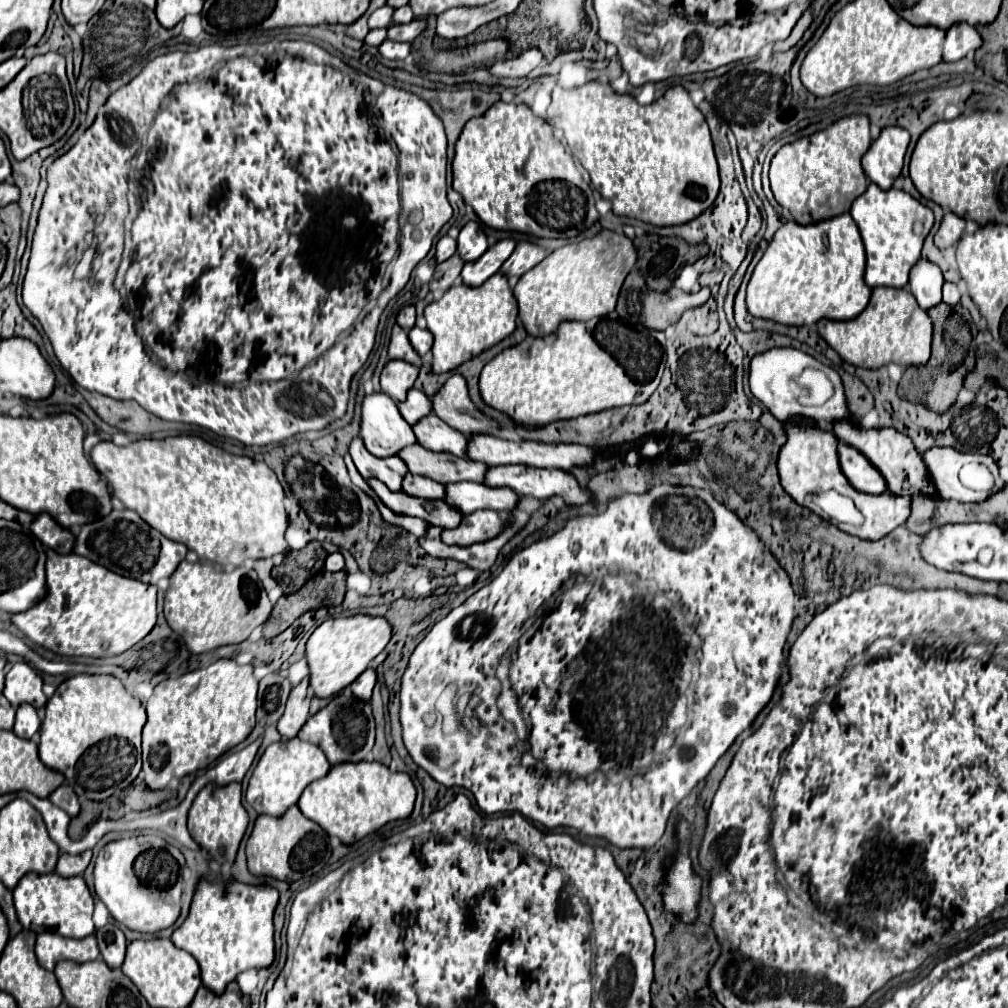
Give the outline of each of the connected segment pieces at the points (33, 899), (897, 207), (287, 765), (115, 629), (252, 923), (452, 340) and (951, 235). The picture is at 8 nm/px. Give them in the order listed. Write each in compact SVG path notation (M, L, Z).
M26 873L14 887L14 907L22 927L34 933L54 931L62 937L87 937L94 933L94 899L82 877L60 877L58 873Z
M870 183L868 189L852 203L850 215L860 229L866 247L866 285L902 289L908 283L910 269L920 259L922 243L934 225L932 211L900 189L882 191Z
M282 739L278 743L272 743L266 747L264 755L260 757L258 765L254 767L254 773L250 777L248 789L246 789L246 801L256 809L256 813L280 817L284 815L292 805L298 803L302 791L312 781L324 777L330 769L330 763L320 747L294 739Z
M56 551L46 553L46 585L48 595L38 605L24 613L12 615L12 623L30 641L66 657L112 657L128 651L140 639L144 639L156 625L156 587L126 579L82 555L58 555Z
M238 881L198 883L190 915L172 933L172 943L188 951L200 965L202 985L214 993L222 993L230 981L242 971L270 967L274 961L274 927L272 915L278 903L274 887L254 887Z
M496 273L480 287L450 287L442 299L432 301L424 309L424 317L428 331L434 335L432 373L446 373L506 339L516 329L518 303L512 295L512 289L508 287L506 275Z
M946 211L942 225L940 225L938 233L934 235L934 243L940 251L944 251L944 249L956 245L960 241L962 233L964 233L964 219L954 215L952 211Z

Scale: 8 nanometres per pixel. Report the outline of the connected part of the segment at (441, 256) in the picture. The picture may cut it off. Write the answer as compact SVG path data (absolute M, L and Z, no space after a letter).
M442 237L438 243L436 243L436 261L442 263L446 261L448 257L452 257L456 253L456 241L452 237Z

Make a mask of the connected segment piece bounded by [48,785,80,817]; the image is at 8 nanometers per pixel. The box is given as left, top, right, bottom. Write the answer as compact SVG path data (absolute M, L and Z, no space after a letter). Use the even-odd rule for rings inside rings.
M60 785L50 797L48 797L56 807L64 809L70 817L76 817L80 811L80 803L76 799L76 793L72 791L70 785Z

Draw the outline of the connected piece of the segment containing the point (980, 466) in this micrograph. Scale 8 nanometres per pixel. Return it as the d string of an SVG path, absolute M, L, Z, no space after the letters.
M930 447L922 453L922 461L928 469L930 481L936 487L936 493L944 499L958 499L964 503L976 503L976 501L986 499L986 495L998 491L998 487L1004 487L1004 483L988 469L988 465L996 465L990 455L962 453L954 447Z

